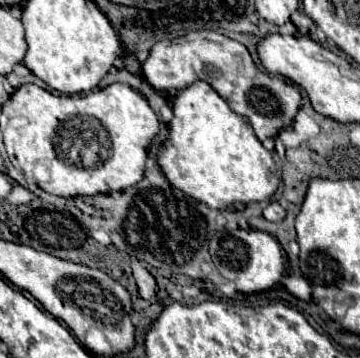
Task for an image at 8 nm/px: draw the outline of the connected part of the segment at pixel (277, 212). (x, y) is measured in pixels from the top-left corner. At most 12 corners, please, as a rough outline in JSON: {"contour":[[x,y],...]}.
{"contour":[[269,202],[263,210],[265,220],[281,222],[285,218],[277,202]]}

